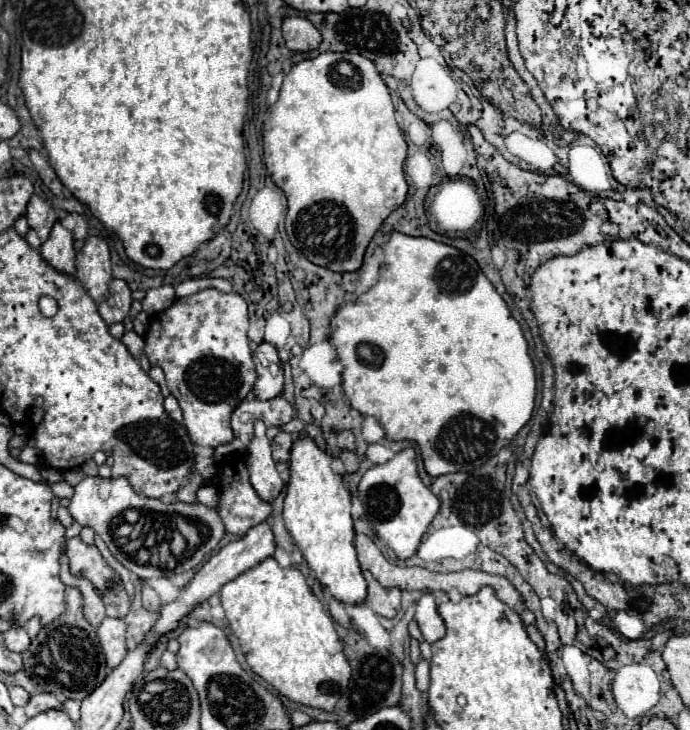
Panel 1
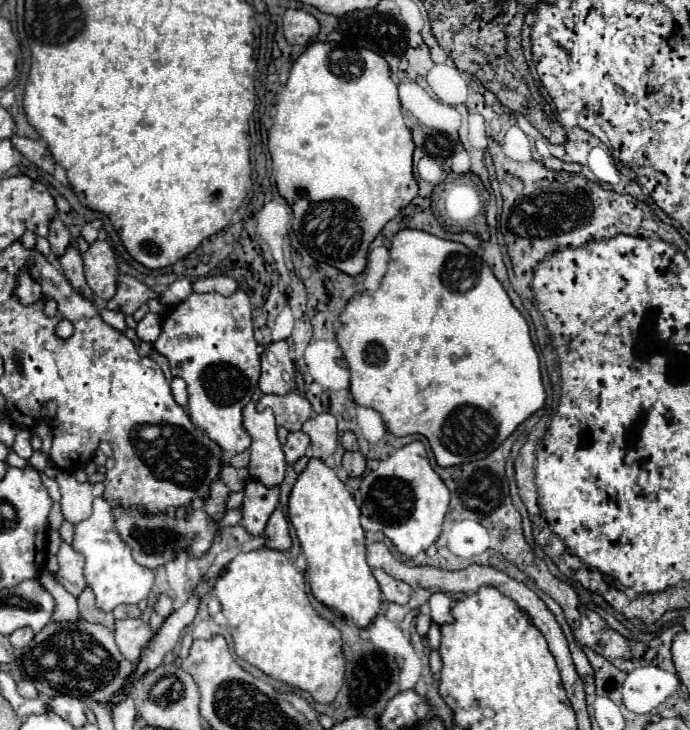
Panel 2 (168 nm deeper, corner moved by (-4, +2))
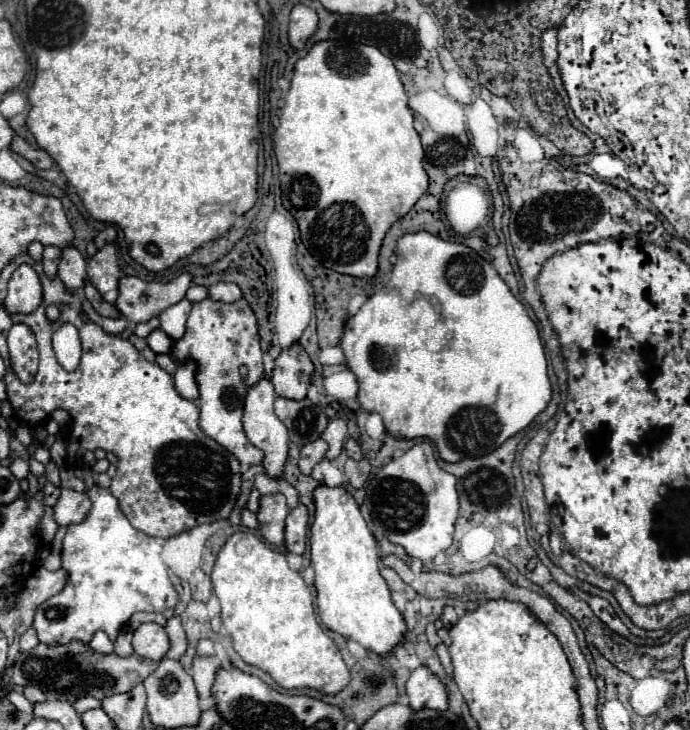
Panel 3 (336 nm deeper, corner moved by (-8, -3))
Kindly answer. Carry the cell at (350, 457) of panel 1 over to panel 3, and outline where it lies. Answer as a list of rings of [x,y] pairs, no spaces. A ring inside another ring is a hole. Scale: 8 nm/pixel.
[[[348,458],[346,464],[344,464],[344,474],[348,476],[348,480],[354,488],[362,488],[364,482],[368,480],[368,476],[370,476],[370,464],[368,464],[368,460],[356,462],[356,460]]]

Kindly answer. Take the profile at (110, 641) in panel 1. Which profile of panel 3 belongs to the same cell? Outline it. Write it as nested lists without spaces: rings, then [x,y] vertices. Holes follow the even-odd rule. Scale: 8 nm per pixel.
[[[154,622],[142,624],[134,632],[132,644],[134,644],[136,654],[156,660],[156,662],[160,662],[166,656],[166,652],[170,650],[170,638],[168,638],[166,628],[160,624],[154,624]]]

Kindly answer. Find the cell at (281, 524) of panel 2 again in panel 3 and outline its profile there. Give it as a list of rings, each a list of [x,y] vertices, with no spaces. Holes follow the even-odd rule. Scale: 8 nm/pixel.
[[[298,504],[290,510],[286,518],[286,550],[294,554],[304,554],[308,538],[308,508]]]

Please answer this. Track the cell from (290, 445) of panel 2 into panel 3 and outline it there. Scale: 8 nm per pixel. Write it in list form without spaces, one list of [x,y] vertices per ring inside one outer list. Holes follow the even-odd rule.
[[[320,438],[316,442],[310,442],[306,446],[300,448],[300,460],[298,460],[298,466],[304,474],[312,474],[312,468],[324,460],[326,456],[326,450],[328,450],[328,444]]]

